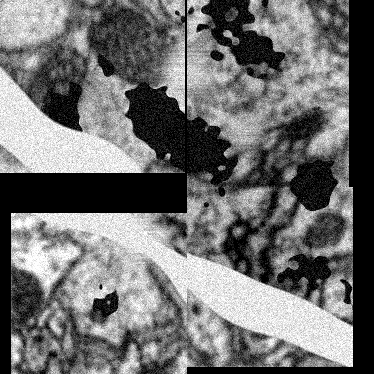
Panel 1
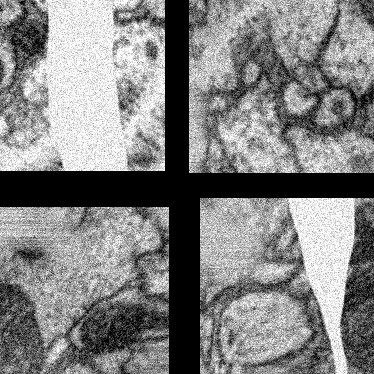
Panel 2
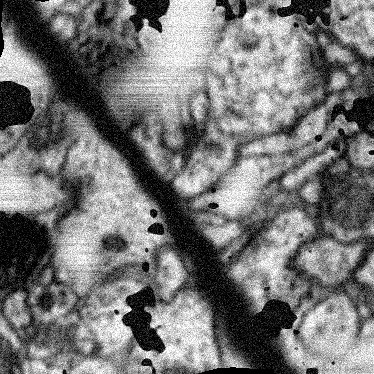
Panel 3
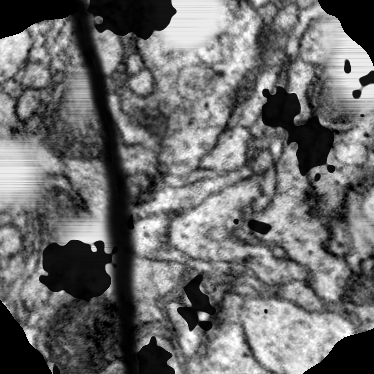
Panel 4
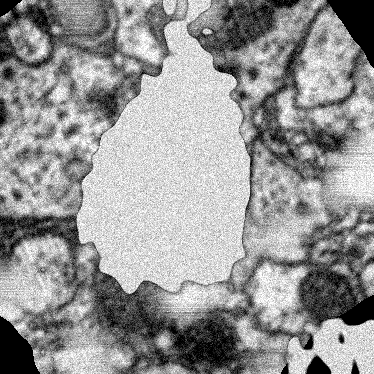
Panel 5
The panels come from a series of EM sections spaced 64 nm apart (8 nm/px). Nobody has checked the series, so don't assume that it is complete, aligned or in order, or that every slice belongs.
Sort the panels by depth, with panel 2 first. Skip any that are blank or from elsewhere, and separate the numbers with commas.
2, 3, 4, 1, 5

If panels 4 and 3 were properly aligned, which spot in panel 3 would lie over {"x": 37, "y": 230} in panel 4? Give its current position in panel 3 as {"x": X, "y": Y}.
{"x": 40, "y": 111}

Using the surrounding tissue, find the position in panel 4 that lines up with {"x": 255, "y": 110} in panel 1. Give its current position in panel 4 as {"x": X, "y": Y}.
{"x": 220, "y": 96}

